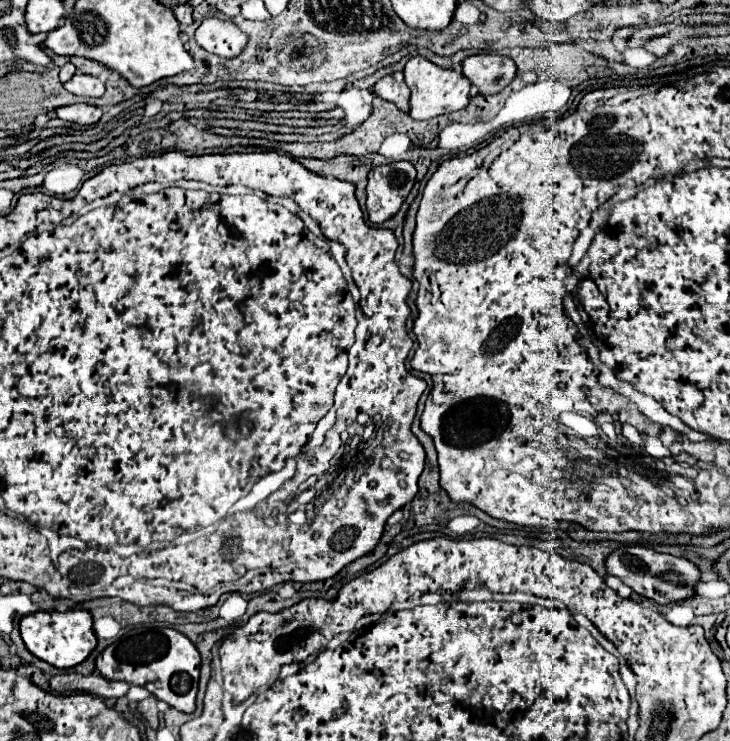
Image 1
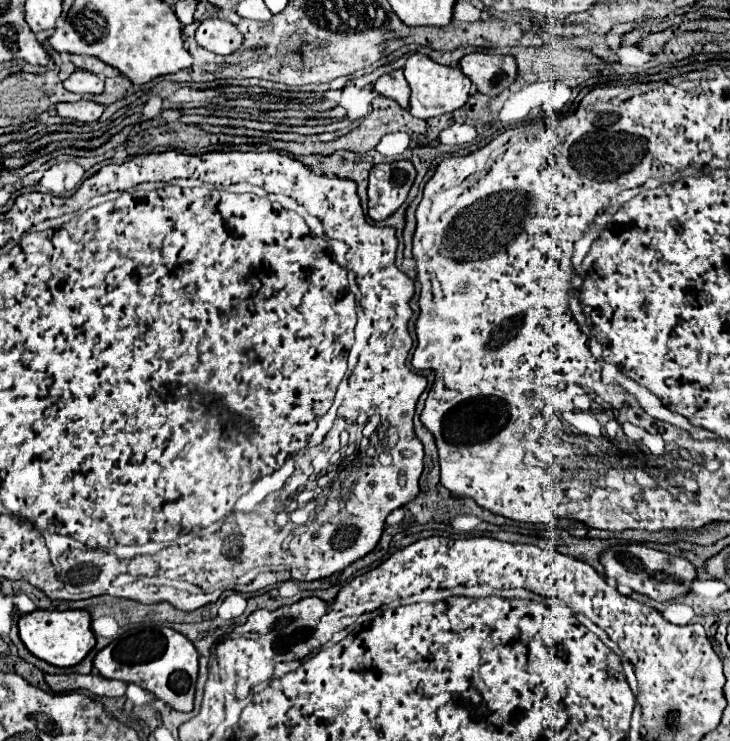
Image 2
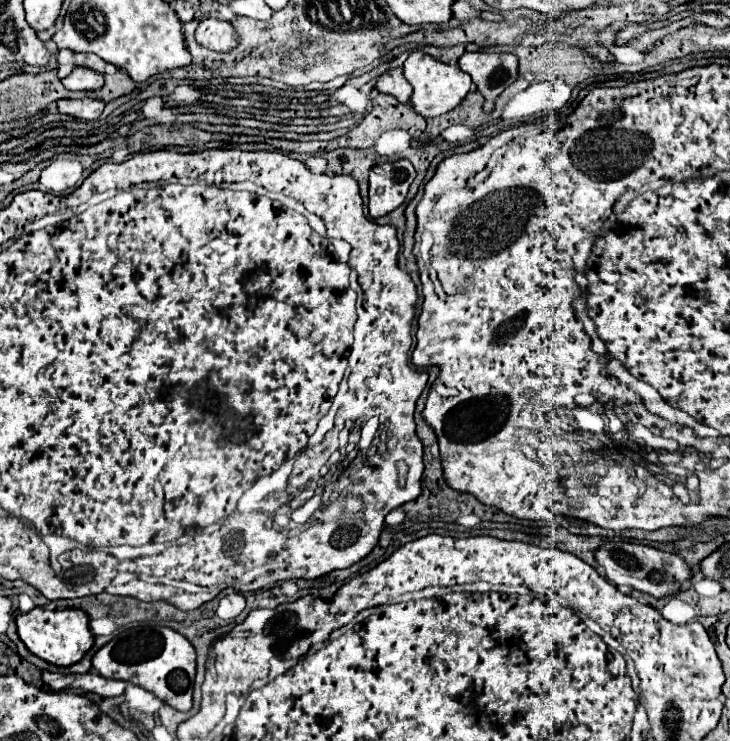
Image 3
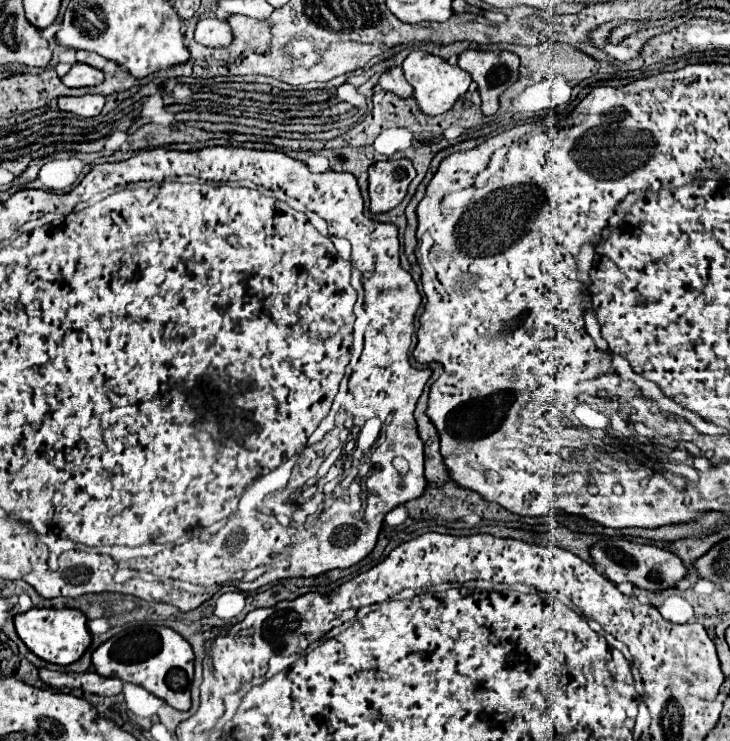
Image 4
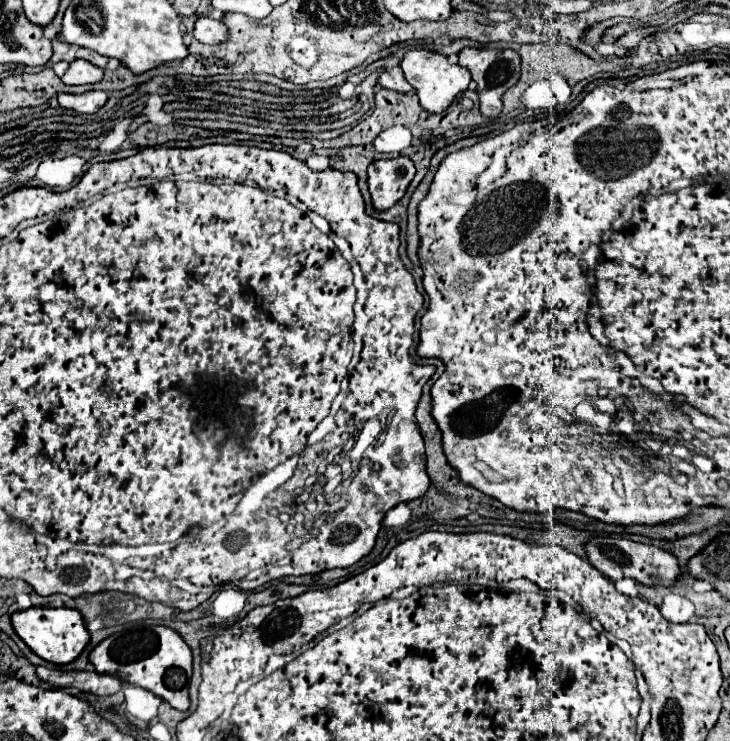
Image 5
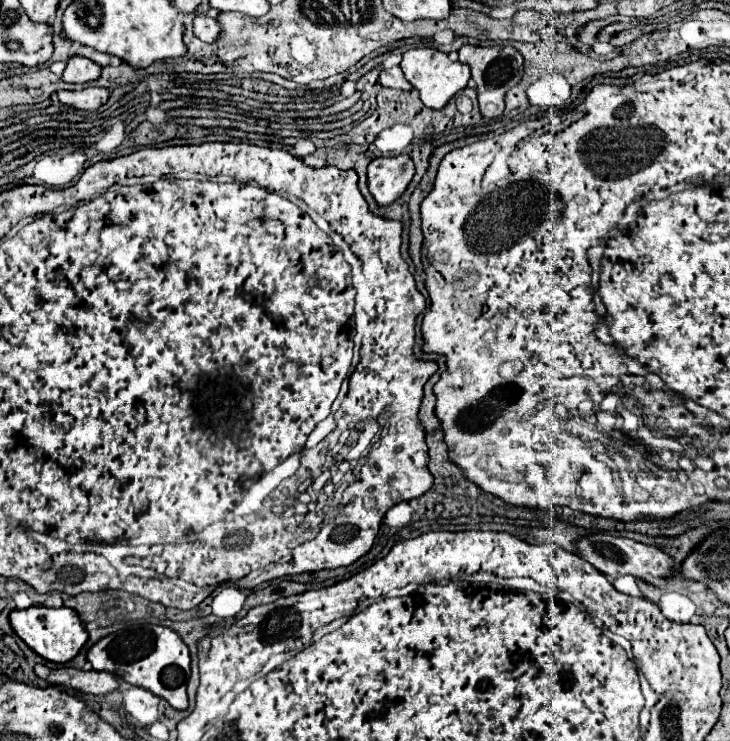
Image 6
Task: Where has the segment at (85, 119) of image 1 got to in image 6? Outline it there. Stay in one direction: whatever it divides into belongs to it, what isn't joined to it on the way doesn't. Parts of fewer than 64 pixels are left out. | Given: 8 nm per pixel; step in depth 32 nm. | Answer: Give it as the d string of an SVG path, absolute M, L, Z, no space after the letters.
M86 88L80 92L70 92L70 90L60 90L58 100L64 106L72 106L76 110L86 110L94 112L98 110L110 96L110 90L106 88Z

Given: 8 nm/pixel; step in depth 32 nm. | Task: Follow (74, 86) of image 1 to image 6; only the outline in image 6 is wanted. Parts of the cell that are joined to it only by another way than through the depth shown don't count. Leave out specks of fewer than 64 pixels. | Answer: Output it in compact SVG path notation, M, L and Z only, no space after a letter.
M72 56L62 74L62 80L70 84L86 84L86 82L98 80L100 74L102 74L102 68L94 64L92 60L82 58L82 56Z

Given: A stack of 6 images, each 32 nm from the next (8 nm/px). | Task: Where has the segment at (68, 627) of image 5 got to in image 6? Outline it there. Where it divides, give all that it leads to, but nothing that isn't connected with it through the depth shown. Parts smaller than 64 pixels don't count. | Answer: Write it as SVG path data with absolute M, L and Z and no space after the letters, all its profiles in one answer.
M32 606L26 610L14 610L10 614L10 624L14 632L44 660L56 662L56 664L66 664L70 662L82 646L88 642L88 632L78 616L76 610L72 608L46 608L46 606Z

